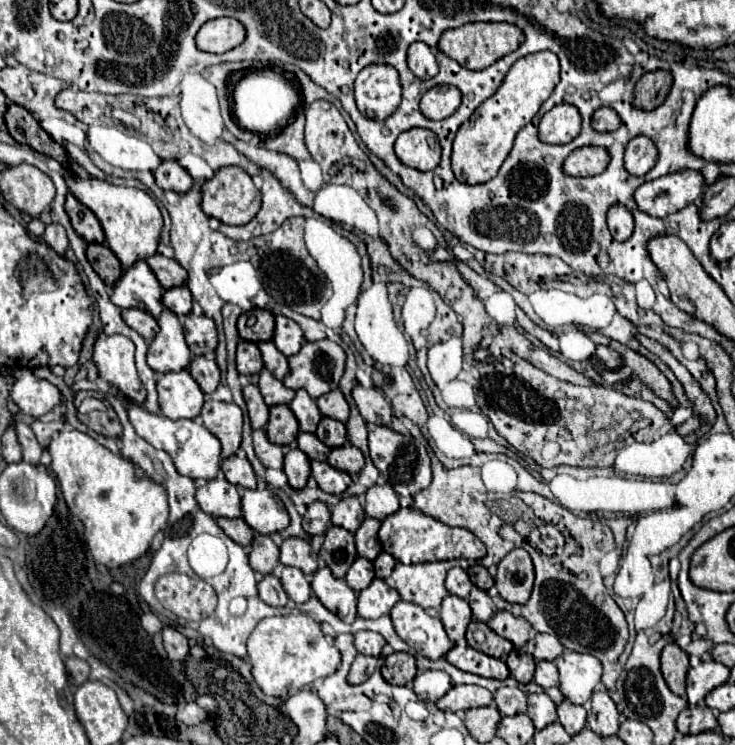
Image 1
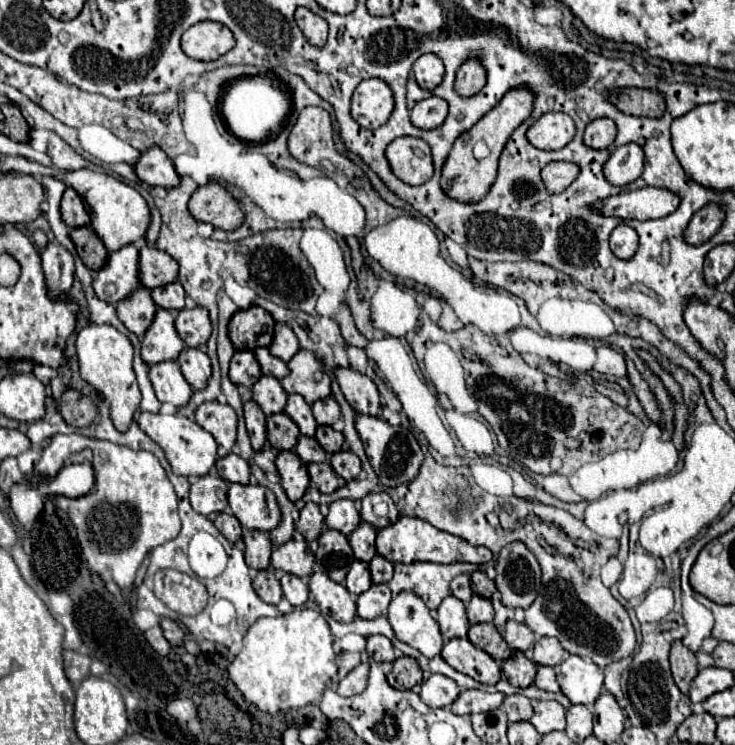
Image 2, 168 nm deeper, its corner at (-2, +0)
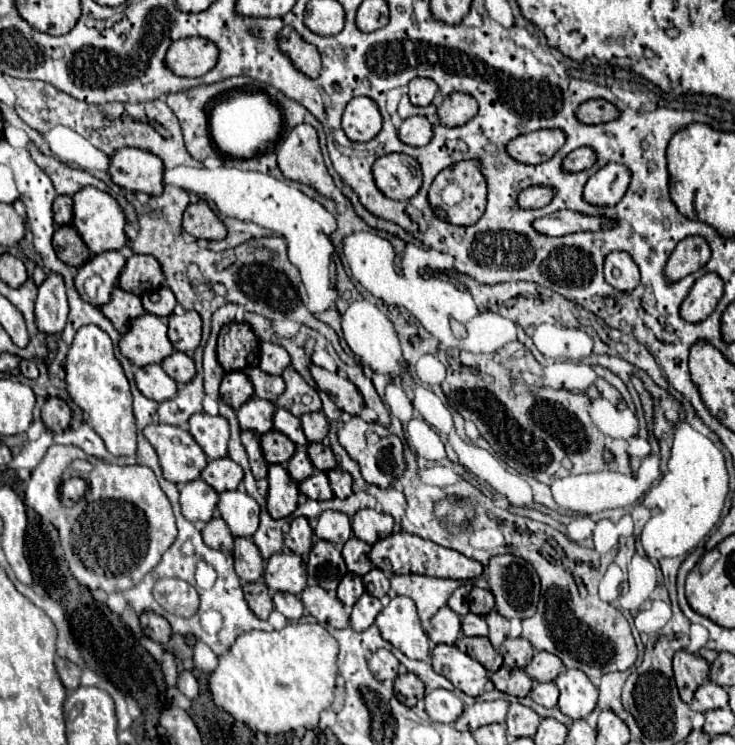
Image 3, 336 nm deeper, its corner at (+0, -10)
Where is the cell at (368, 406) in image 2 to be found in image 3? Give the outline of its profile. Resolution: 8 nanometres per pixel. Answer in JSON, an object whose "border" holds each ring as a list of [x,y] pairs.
{"border":[[[311,366],[311,376],[315,378],[317,386],[327,392],[331,398],[335,398],[335,404],[351,414],[351,416],[359,416],[361,410],[365,408],[365,400],[363,400],[363,394],[359,392],[359,388],[343,374],[333,374],[333,372],[327,372],[319,366]]]}

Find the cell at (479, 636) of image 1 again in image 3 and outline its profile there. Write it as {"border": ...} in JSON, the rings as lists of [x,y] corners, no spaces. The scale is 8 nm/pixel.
{"border":[[[463,638],[467,646],[467,654],[481,662],[489,672],[497,672],[503,664],[503,656],[491,646],[489,638]]]}

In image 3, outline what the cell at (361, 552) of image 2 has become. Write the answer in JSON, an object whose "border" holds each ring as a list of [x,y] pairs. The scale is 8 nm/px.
{"border":[[[351,536],[345,542],[345,546],[343,546],[343,558],[347,562],[349,572],[363,576],[363,574],[367,574],[373,568],[371,560],[369,560],[369,550],[371,550],[371,546],[367,542],[359,540],[357,536]]]}

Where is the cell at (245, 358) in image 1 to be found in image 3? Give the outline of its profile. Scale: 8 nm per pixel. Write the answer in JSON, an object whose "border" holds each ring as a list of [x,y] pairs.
{"border":[[[235,370],[235,372],[227,372],[223,376],[223,382],[221,382],[221,398],[223,398],[225,404],[229,404],[231,408],[237,410],[251,396],[253,396],[253,386],[251,386],[251,380],[247,378],[245,372]]]}

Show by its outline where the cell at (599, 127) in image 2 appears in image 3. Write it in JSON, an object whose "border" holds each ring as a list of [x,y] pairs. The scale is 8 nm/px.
{"border":[[[581,146],[571,154],[567,154],[567,158],[563,160],[563,168],[569,172],[579,172],[591,168],[595,162],[597,162],[597,152],[589,146]]]}

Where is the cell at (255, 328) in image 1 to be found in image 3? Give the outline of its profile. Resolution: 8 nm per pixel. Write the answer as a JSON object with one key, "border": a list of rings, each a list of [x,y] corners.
{"border":[[[231,322],[221,328],[217,358],[225,372],[259,364],[259,338],[247,322]]]}

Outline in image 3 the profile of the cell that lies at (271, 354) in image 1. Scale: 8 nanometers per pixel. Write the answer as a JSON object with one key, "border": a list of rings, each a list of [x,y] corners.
{"border":[[[257,366],[245,368],[245,374],[251,378],[251,384],[255,388],[255,396],[259,396],[259,398],[275,402],[285,390],[285,382],[283,382],[281,376],[267,374],[261,368],[257,368]]]}

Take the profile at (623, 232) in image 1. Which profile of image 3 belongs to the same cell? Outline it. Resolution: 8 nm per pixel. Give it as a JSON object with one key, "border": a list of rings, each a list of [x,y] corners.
{"border":[[[611,252],[605,258],[605,280],[621,292],[633,290],[639,284],[639,268],[627,252]]]}

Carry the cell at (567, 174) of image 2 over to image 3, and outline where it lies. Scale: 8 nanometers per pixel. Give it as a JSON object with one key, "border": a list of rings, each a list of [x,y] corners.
{"border":[[[529,186],[521,190],[519,194],[519,206],[523,208],[543,208],[547,206],[555,196],[555,190],[551,186]]]}

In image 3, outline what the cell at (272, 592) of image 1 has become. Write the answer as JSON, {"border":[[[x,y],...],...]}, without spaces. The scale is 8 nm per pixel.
{"border":[[[257,580],[257,582],[251,582],[251,584],[243,584],[243,592],[245,592],[245,598],[247,598],[247,604],[251,606],[251,610],[267,620],[269,614],[273,612],[273,600],[269,596],[269,588],[263,580]]]}

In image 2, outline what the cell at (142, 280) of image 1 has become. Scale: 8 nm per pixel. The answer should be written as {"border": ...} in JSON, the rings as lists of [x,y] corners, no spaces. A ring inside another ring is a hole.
{"border":[[[127,244],[125,248],[119,248],[117,252],[111,252],[107,256],[105,266],[99,268],[97,276],[93,278],[93,290],[99,300],[117,304],[137,288],[139,288],[139,252],[133,244]],[[107,282],[115,284],[113,294],[105,294]]]}

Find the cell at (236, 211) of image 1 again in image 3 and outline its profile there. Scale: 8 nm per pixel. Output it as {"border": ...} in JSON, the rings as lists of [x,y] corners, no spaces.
{"border":[[[205,200],[187,206],[183,214],[183,230],[195,238],[205,238],[205,240],[223,240],[227,236],[225,224],[209,208]]]}

